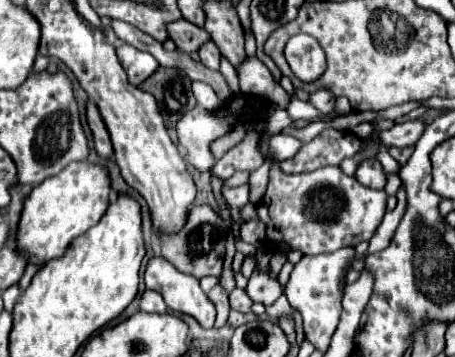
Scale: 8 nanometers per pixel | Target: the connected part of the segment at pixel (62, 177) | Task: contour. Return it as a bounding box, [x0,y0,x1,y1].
[16,163,110,265]

